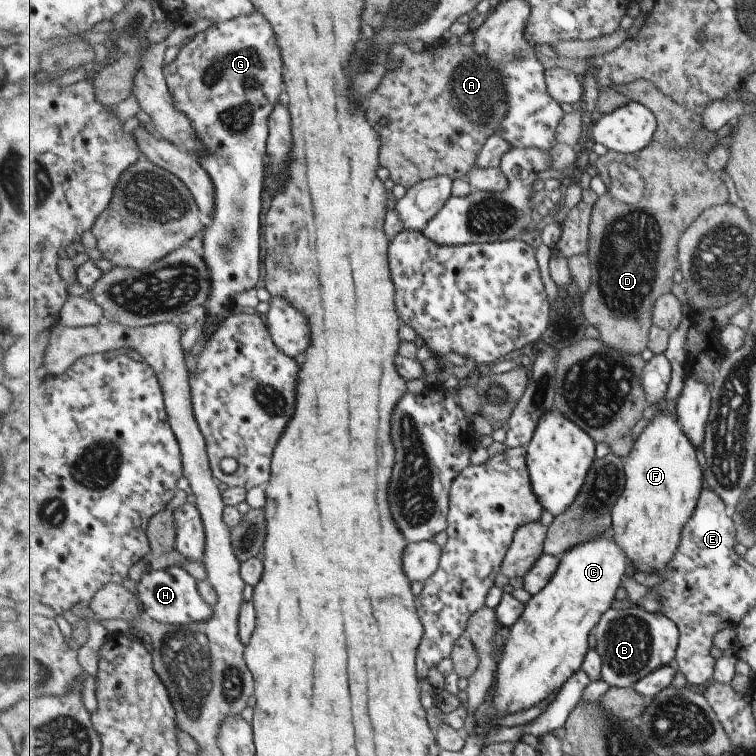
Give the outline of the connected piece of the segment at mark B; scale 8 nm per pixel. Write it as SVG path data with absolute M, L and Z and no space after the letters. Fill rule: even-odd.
M640 604L619 610L610 608L603 614L595 631L596 650L604 662L601 680L611 687L629 688L661 666L675 663L680 645L680 630L666 614L651 613Z

